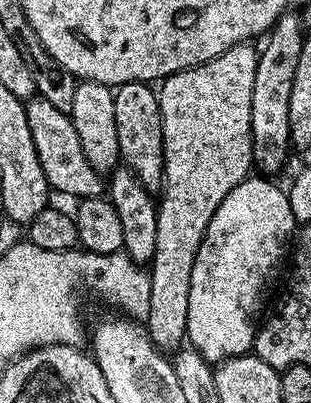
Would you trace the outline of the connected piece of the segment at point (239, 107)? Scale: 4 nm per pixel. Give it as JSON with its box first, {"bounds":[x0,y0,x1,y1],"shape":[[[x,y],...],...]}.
{"bounds":[143,44,257,355],"shape":[[[252,44],[236,45],[228,49],[223,55],[219,55],[214,61],[208,61],[205,65],[196,65],[193,69],[184,69],[182,73],[173,73],[164,78],[159,85],[159,96],[161,98],[161,122],[163,123],[163,159],[165,160],[165,180],[159,190],[159,204],[157,207],[157,218],[159,219],[159,232],[155,242],[155,255],[147,272],[151,279],[151,311],[147,311],[147,319],[143,322],[149,331],[151,343],[159,352],[166,355],[176,354],[177,350],[186,344],[187,338],[187,298],[191,295],[191,267],[195,267],[195,255],[203,243],[203,235],[207,231],[207,223],[211,223],[211,215],[219,211],[219,203],[227,199],[227,195],[239,183],[250,176],[254,168],[253,148],[251,147],[251,90],[255,87],[255,67],[257,66],[256,48]]]}

